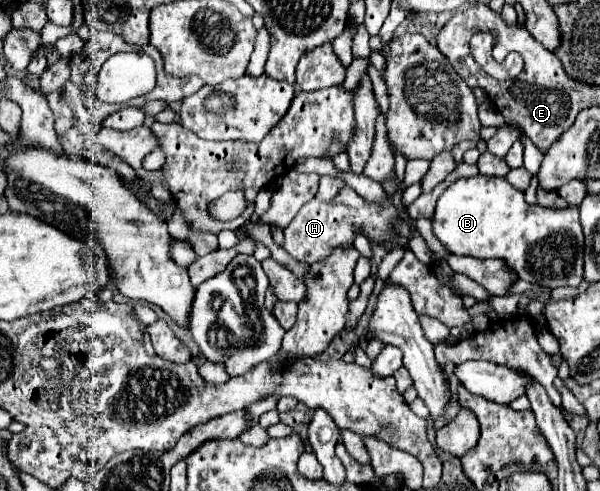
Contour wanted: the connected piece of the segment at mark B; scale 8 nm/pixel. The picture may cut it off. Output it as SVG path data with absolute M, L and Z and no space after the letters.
M476 175L454 181L440 195L432 225L434 235L454 255L504 259L520 279L540 283L540 287L576 287L582 281L584 235L578 209L530 205L524 201L524 195L502 177Z

